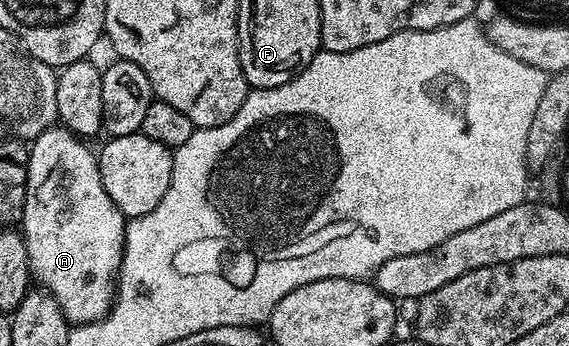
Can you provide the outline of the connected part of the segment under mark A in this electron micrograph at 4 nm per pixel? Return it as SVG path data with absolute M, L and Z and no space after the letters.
M55 124L49 130L45 130L40 137L33 139L29 143L28 149L32 156L28 160L28 168L26 169L26 199L24 200L24 208L20 219L20 233L24 244L28 248L28 260L30 261L30 273L33 281L41 289L52 295L56 300L56 304L60 304L60 312L64 312L67 322L80 326L89 322L100 321L110 310L110 305L114 303L116 279L118 277L118 269L122 263L126 224L128 221L120 212L120 208L116 208L116 204L112 204L112 196L108 196L108 192L104 192L104 184L100 180L100 168L98 167L95 151L93 149L90 151L82 142L85 141L79 135L63 128L61 125Z

